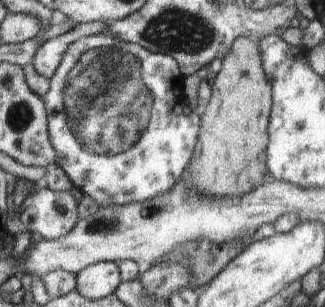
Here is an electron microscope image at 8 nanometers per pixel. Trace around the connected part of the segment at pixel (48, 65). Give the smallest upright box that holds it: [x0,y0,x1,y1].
[31,21,108,79]

